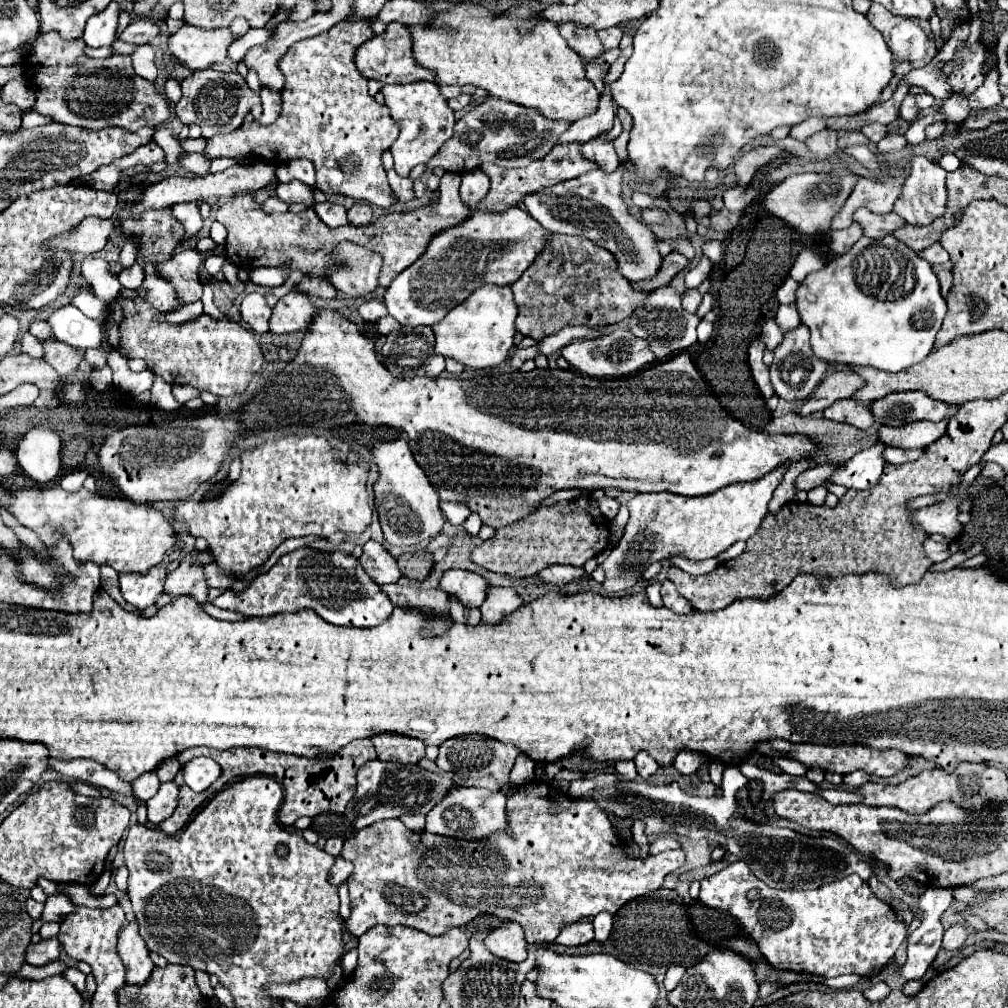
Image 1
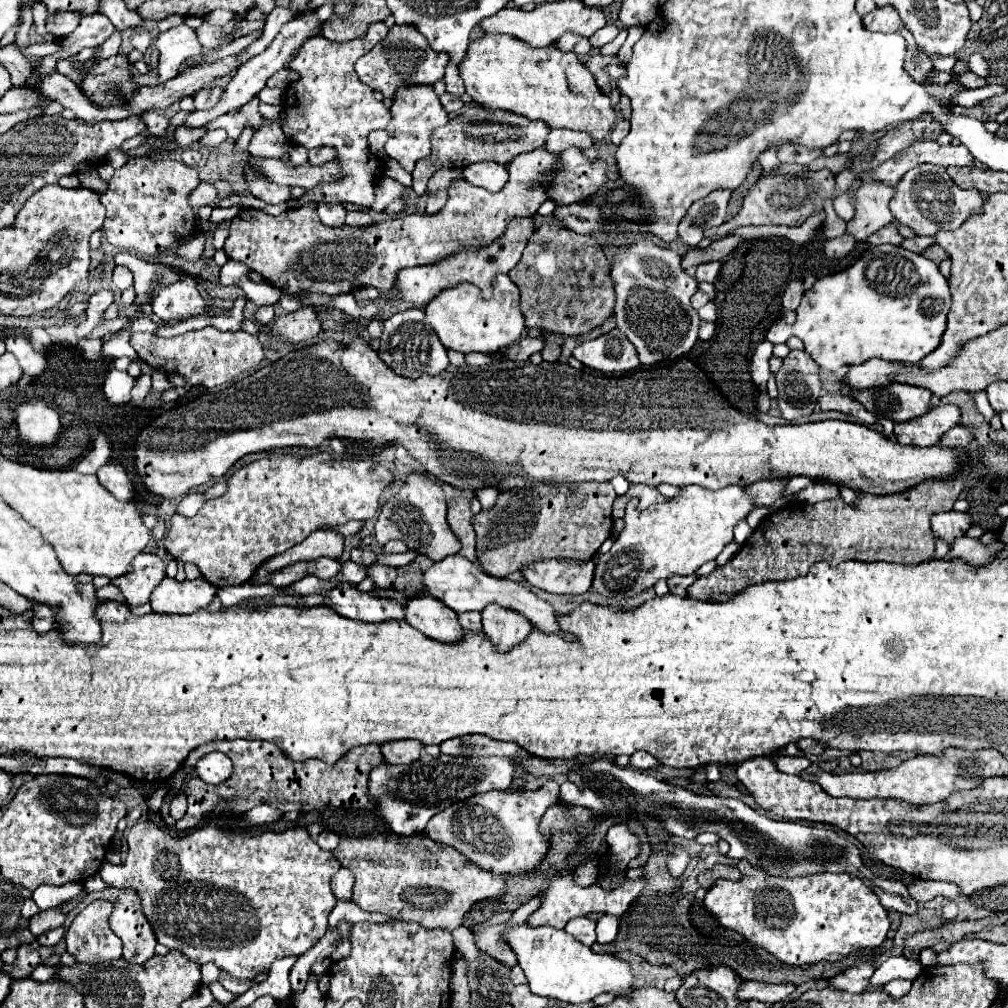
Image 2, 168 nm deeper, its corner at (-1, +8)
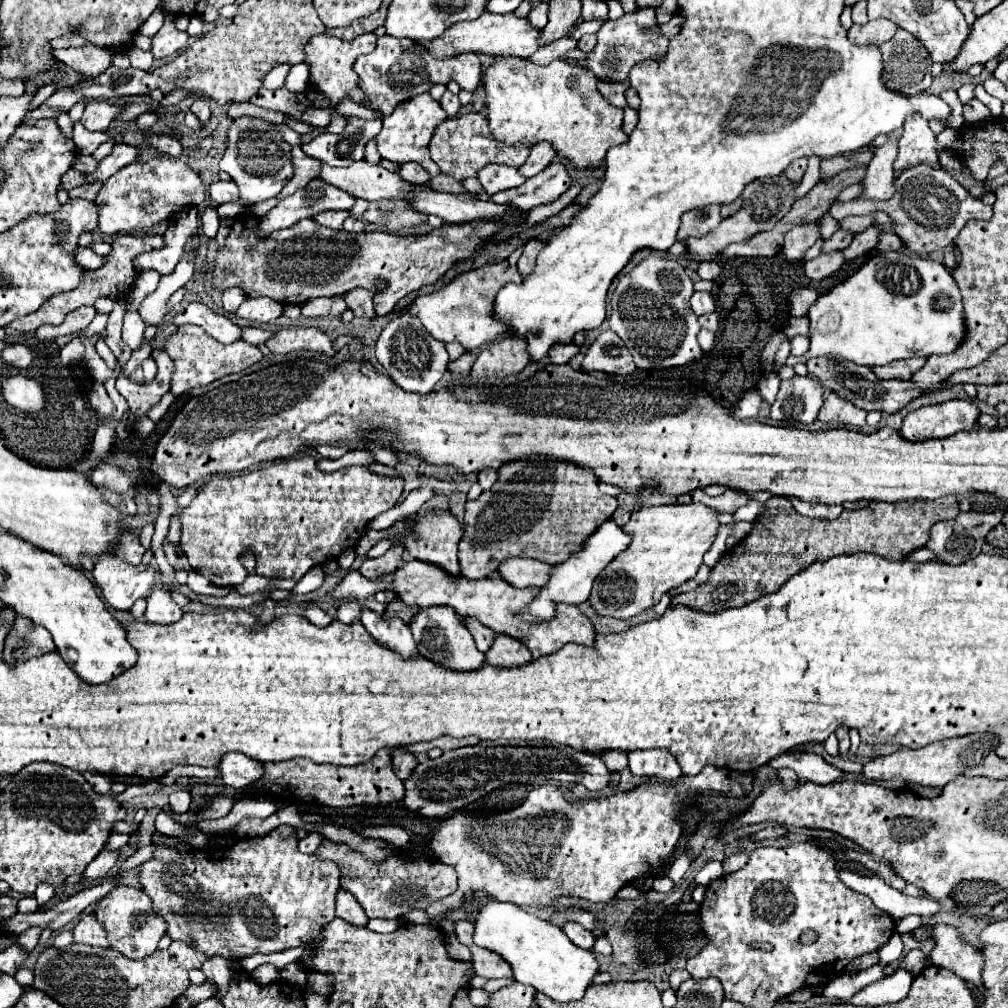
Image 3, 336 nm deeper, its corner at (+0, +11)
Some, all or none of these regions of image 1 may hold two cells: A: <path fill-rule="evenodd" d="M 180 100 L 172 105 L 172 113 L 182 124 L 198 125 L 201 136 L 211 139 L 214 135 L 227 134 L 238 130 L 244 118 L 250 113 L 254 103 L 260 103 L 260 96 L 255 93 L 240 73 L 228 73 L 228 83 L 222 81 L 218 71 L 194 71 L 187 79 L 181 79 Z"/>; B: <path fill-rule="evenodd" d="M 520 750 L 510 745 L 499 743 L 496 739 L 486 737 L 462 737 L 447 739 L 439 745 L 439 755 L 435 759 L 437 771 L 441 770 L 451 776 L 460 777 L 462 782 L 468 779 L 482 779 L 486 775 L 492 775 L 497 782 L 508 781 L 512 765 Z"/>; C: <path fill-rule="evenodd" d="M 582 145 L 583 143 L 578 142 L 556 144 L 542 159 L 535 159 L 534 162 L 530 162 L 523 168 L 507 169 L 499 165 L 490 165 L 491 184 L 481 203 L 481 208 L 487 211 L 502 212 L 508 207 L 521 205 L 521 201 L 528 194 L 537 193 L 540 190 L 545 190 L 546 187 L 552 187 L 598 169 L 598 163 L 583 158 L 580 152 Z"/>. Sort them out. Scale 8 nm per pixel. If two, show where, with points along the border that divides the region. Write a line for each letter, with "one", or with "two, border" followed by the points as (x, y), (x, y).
A: one
B: one
C: one

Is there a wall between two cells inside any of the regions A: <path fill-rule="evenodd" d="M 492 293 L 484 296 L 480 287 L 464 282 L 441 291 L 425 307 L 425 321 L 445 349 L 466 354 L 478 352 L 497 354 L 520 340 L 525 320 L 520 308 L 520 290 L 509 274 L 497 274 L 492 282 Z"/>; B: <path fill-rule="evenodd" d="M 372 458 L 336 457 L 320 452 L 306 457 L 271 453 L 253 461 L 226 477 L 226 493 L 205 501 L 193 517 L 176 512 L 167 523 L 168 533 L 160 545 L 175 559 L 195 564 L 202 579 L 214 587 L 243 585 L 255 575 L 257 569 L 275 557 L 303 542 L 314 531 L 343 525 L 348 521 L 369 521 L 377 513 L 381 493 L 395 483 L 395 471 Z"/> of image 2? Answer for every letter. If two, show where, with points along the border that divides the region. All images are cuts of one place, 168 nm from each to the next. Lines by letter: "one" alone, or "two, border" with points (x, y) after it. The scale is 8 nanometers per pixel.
A: one
B: one

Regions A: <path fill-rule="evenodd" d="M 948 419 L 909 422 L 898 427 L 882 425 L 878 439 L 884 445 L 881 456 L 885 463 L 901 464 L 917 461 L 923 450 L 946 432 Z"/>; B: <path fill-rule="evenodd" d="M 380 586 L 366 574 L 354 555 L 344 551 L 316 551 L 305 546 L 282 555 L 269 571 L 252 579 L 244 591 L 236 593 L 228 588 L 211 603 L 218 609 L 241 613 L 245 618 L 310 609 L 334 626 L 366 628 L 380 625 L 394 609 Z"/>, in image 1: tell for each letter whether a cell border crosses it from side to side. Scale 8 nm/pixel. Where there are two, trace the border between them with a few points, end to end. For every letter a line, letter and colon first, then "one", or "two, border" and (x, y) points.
A: two, border (884, 446), (890, 445), (902, 449), (922, 450)
B: one

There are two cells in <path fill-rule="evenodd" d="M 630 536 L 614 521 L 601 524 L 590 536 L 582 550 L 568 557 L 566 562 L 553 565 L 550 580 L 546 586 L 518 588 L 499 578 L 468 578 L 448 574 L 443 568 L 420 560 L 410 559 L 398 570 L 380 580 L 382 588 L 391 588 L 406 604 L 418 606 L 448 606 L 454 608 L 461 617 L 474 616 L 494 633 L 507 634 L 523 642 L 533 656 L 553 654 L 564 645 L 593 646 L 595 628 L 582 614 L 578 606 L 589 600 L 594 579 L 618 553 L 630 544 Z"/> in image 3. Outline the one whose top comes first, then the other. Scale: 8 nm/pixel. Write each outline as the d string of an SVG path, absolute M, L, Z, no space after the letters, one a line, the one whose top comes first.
M607 521L601 524L590 536L582 550L577 554L568 557L566 562L553 565L550 573L550 580L546 586L542 587L538 596L521 612L521 617L528 622L539 622L551 620L555 615L555 607L558 603L571 604L579 606L585 600L589 600L594 579L603 568L613 560L618 553L630 544L630 536L623 531L623 527L614 521Z
M416 559L403 562L398 570L380 580L380 586L393 589L395 594L400 595L402 601L418 606L418 609L428 606L448 606L454 608L461 617L474 616L484 626L494 630L494 633L507 634L523 642L530 649L533 659L553 654L569 643L584 646L594 644L595 628L578 606L556 604L555 615L551 620L532 623L521 617L522 610L540 593L540 587L518 588L502 577L469 580L461 575L448 574L437 565Z

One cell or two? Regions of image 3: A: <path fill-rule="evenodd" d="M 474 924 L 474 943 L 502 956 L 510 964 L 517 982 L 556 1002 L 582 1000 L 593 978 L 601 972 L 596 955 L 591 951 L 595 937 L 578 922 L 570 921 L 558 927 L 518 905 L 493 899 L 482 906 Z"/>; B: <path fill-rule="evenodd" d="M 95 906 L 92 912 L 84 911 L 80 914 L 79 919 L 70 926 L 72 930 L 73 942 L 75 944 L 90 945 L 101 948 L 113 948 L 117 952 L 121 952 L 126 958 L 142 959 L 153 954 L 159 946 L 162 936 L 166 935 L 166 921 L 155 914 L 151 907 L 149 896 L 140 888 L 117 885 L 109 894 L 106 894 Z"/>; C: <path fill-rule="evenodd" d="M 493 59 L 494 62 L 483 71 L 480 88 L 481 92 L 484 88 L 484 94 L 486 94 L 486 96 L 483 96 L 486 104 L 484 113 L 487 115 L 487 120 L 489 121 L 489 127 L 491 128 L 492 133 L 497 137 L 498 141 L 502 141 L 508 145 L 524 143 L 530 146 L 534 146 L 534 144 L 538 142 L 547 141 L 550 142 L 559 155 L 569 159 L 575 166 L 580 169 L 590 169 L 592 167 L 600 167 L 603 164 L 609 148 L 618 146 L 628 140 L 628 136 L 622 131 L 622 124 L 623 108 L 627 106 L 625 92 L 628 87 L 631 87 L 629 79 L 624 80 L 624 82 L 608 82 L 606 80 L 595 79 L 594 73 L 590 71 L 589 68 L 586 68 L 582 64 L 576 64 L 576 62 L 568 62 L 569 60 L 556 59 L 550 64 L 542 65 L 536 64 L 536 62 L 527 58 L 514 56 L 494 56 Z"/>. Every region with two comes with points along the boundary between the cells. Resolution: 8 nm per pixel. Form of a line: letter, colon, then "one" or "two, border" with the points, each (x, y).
A: two, border (561, 927), (565, 935), (575, 945), (590, 950)
B: two, border (94, 911), (95, 916), (107, 931), (106, 934), (110, 947)
C: two, border (597, 79), (597, 90), (610, 103), (622, 109)

